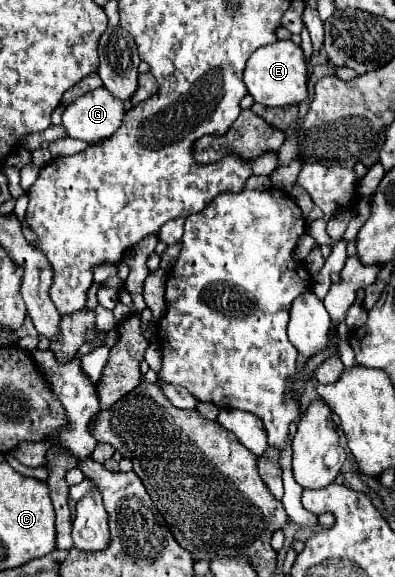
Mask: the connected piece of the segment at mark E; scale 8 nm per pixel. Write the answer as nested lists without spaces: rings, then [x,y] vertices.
[[[277,40],[275,44],[255,50],[245,66],[245,86],[253,100],[263,106],[289,106],[307,100],[307,62],[301,46],[291,40]]]

